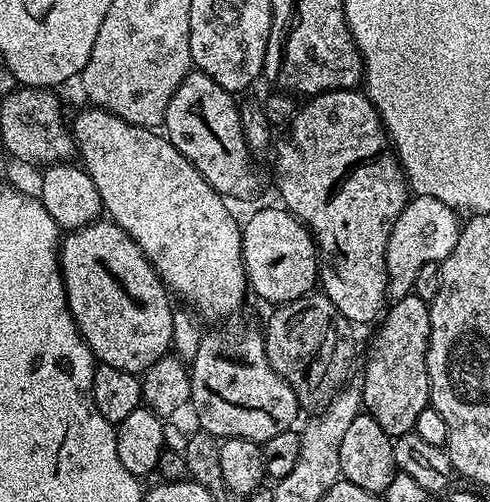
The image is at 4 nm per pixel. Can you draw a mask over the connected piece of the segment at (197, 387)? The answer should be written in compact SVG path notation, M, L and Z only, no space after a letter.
M217 326L214 332L206 331L199 342L199 354L195 354L195 358L191 361L189 370L189 381L191 382L191 394L189 395L191 401L191 409L197 415L197 420L202 429L210 432L211 435L218 438L247 438L248 440L256 440L264 442L275 438L275 434L283 434L290 431L294 427L293 423L297 420L297 412L299 413L299 405L297 403L297 395L295 390L291 390L291 386L275 372L271 366L271 362L267 358L267 350L265 349L265 337L262 329L258 328L225 328L229 326Z

